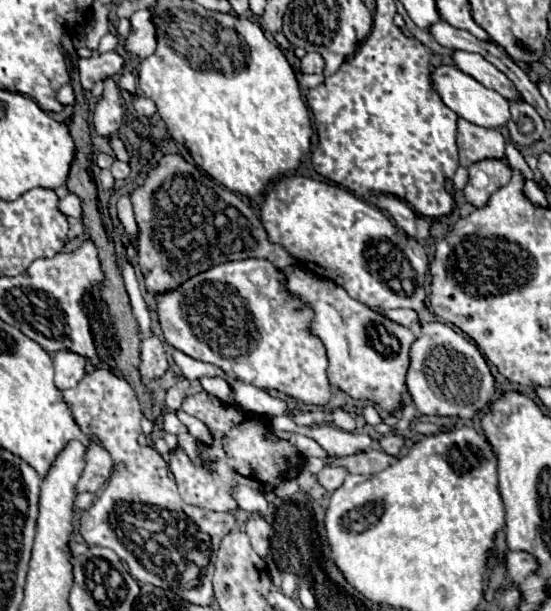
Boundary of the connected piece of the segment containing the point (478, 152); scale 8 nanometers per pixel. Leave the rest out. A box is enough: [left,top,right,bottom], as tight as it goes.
[458,119,506,167]

